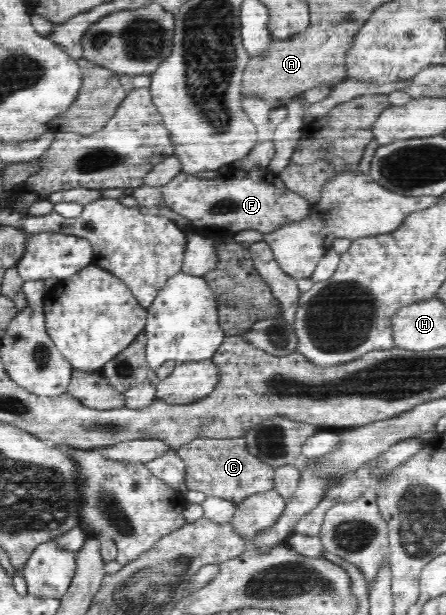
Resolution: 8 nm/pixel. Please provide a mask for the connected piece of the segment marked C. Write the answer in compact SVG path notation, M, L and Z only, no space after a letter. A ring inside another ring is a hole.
M245 437L199 438L176 449L186 466L188 490L201 491L207 497L227 499L239 504L244 498L274 488L274 468L249 453Z

